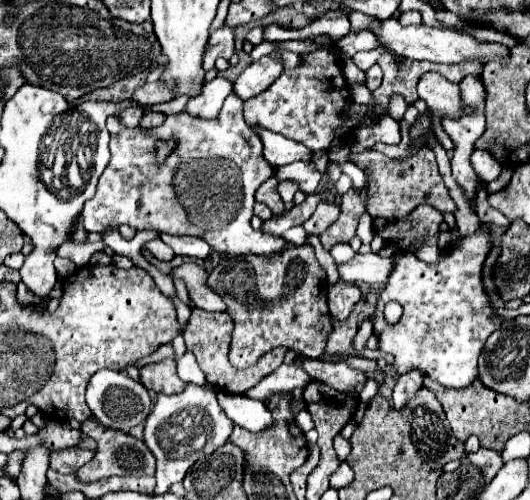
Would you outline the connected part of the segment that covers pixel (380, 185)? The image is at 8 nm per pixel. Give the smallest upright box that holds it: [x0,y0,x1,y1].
[349,147,454,217]

